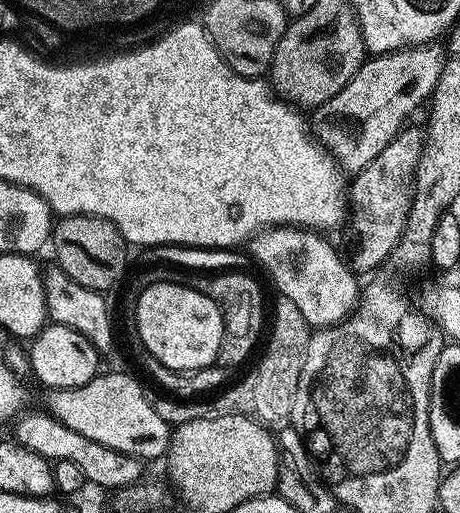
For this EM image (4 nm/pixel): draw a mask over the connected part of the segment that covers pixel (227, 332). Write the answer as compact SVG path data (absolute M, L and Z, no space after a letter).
M220 272L217 276L196 276L190 280L190 287L209 296L220 305L220 310L224 313L224 333L216 355L216 364L225 370L236 368L239 364L247 365L248 355L257 351L266 328L266 304L264 308L264 296L260 293L259 282L244 272Z

